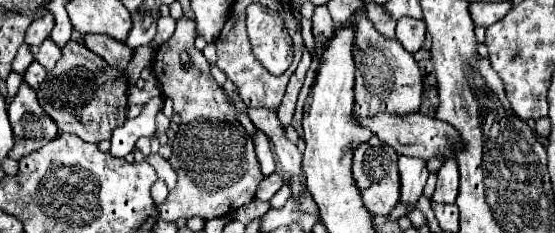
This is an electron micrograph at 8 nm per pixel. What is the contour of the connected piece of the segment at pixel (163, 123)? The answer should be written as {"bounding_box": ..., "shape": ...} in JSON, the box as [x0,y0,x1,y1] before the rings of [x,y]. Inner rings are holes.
{"bounding_box":[156,111,170,143],"shape":[[[160,111],[158,117],[156,117],[156,129],[158,129],[158,139],[160,139],[160,143],[168,143],[168,135],[166,135],[168,127],[170,127],[170,119]]]}

